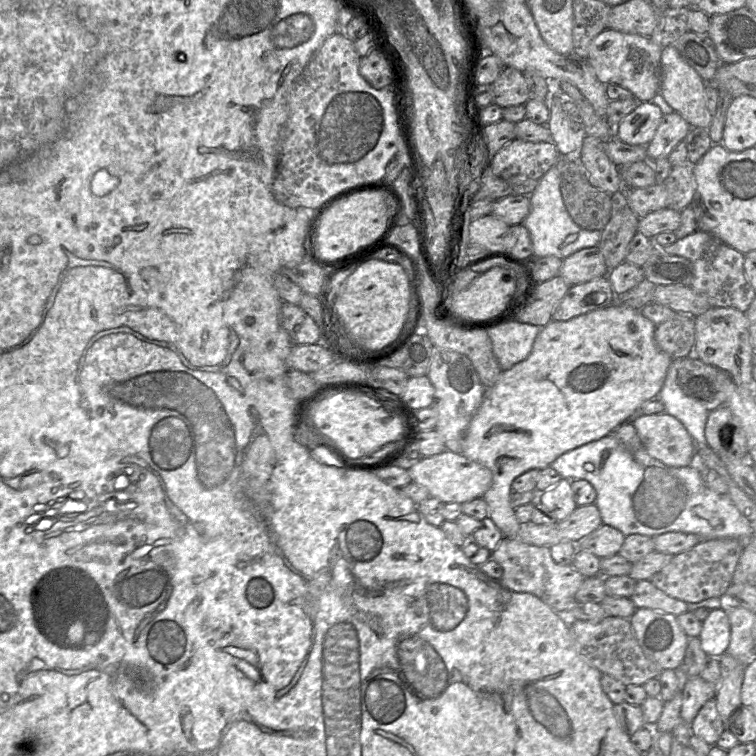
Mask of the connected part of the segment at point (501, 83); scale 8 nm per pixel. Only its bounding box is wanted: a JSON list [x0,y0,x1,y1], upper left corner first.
[492,67,530,108]

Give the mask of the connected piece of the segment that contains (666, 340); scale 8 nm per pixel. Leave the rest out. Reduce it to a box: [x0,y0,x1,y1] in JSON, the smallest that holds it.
[654,312,695,360]

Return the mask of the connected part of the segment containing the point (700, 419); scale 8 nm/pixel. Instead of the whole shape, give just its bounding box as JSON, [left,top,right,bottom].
[658,362,710,446]

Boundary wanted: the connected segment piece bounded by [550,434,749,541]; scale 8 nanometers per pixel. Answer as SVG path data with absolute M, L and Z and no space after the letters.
M613 434L565 452L550 467L563 479L588 481L596 490L595 505L602 523L618 529L625 537L633 534L655 537L668 532L683 532L696 534L706 541L734 538L732 534L749 524L728 495L720 495L706 485L704 474L698 469L667 466L651 457L644 448L630 452Z

